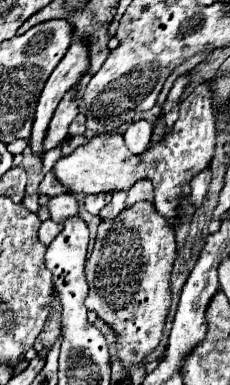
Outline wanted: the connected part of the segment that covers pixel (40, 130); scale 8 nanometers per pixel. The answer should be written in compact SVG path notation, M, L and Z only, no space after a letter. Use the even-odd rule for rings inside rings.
M74 40L60 60L60 64L50 74L40 100L36 108L34 128L30 136L30 146L36 156L42 156L40 152L40 140L44 140L44 132L48 128L48 122L52 118L52 112L56 110L62 96L76 84L76 80L82 78L82 74L90 68L90 46L86 40Z

